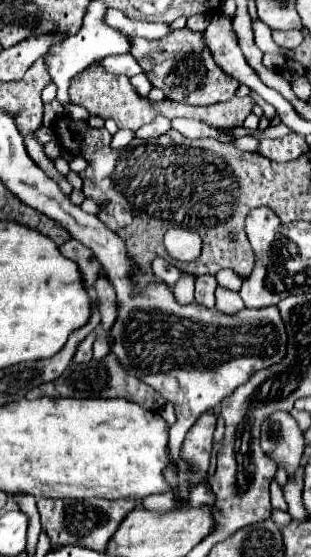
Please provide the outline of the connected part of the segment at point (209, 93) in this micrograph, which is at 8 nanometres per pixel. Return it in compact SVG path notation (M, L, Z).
M184 27L154 41L128 37L128 43L132 57L142 67L142 73L154 87L164 91L166 99L186 105L214 105L220 101L230 101L238 89L238 81L222 73L222 69L214 63L212 53L202 43L202 33L192 33Z

